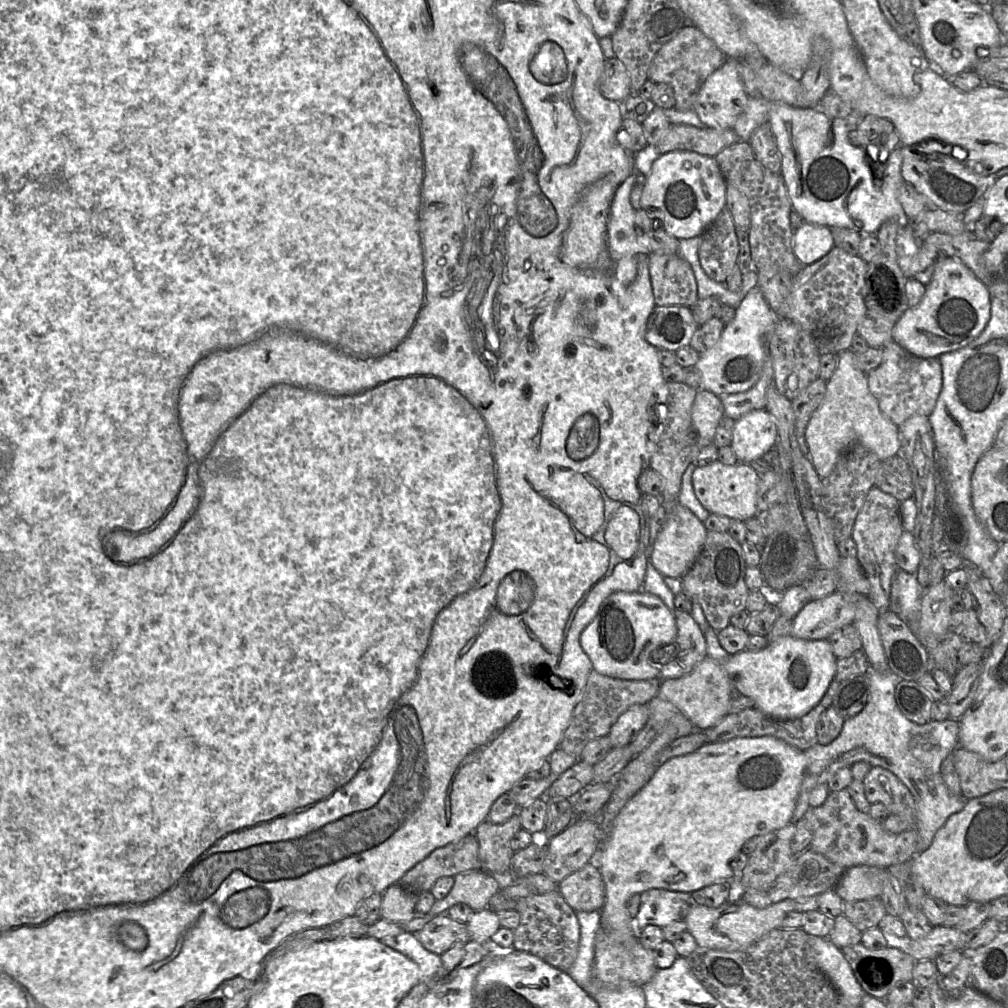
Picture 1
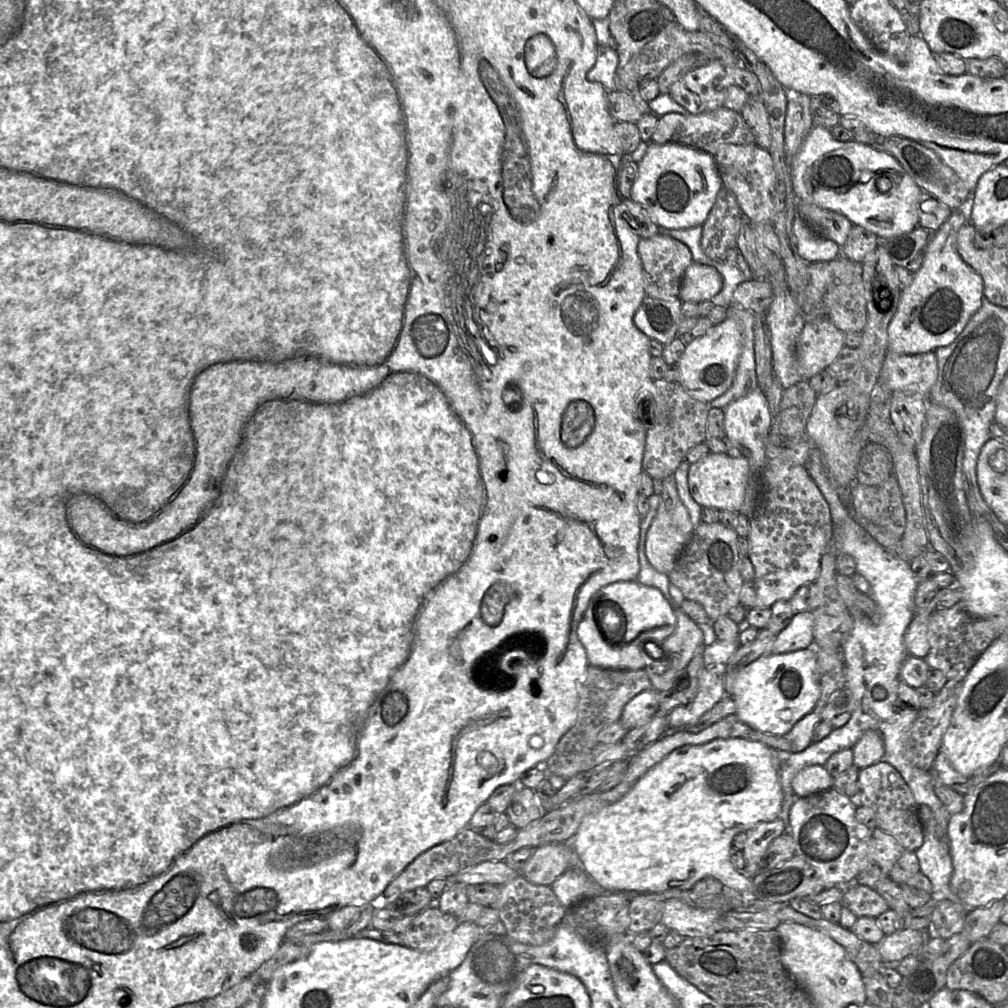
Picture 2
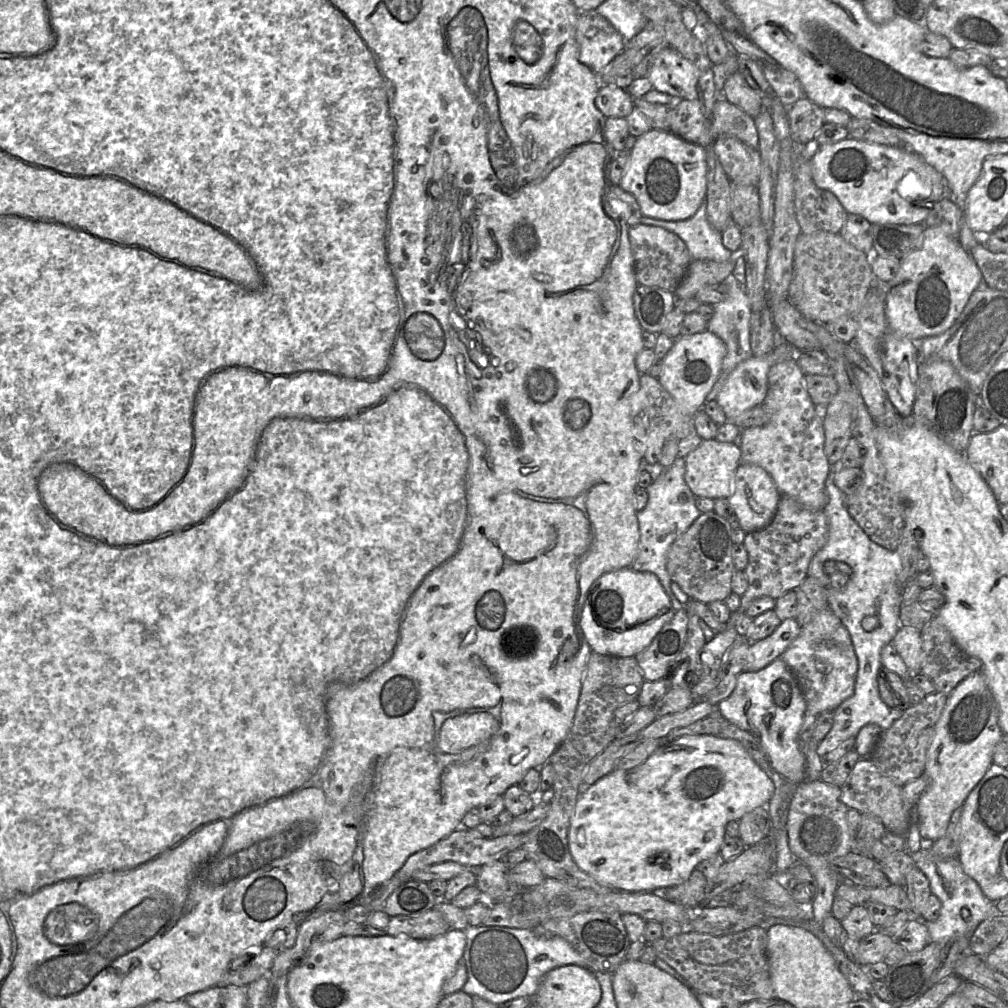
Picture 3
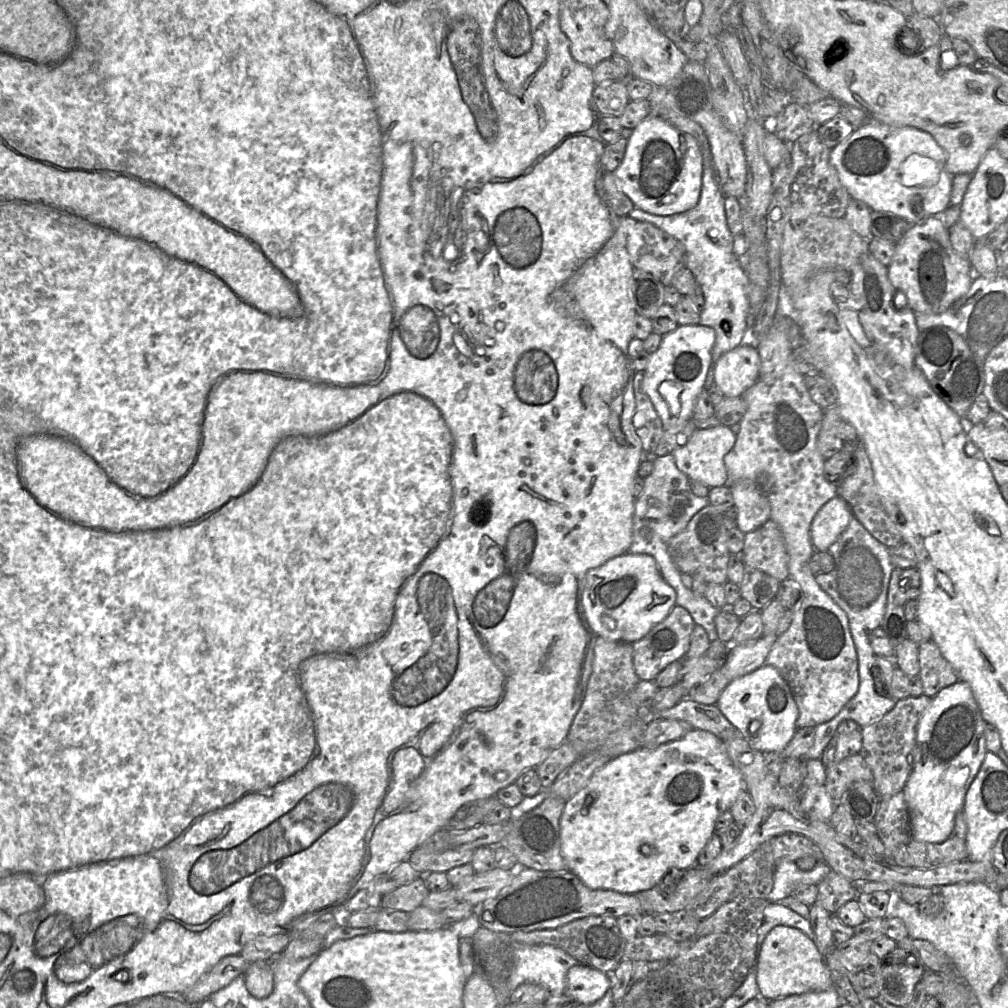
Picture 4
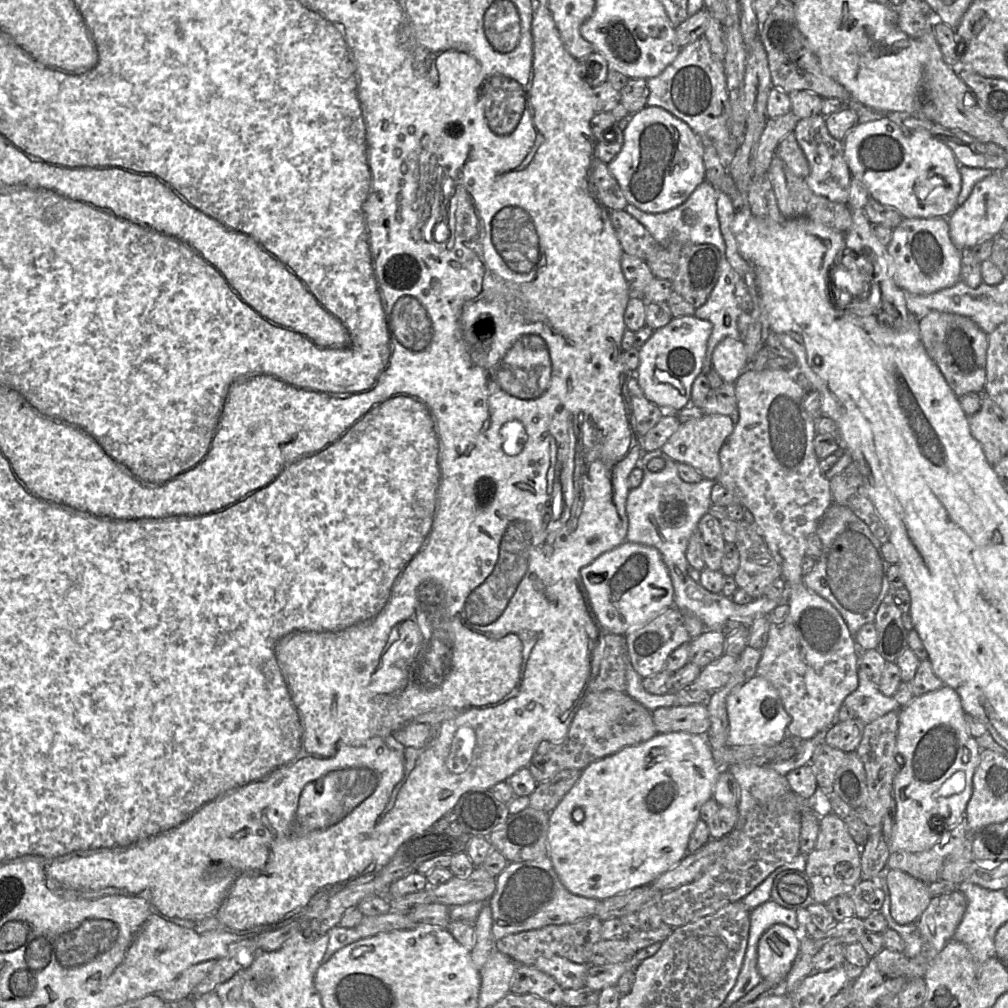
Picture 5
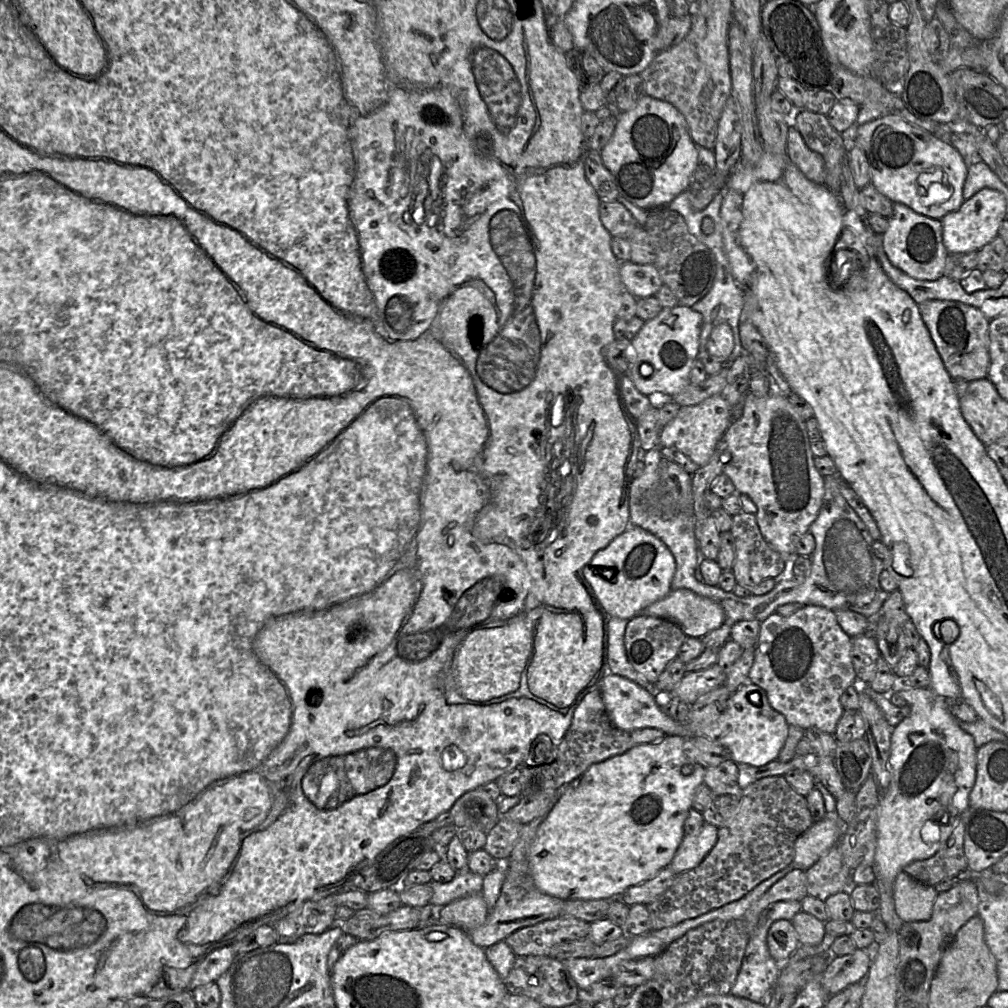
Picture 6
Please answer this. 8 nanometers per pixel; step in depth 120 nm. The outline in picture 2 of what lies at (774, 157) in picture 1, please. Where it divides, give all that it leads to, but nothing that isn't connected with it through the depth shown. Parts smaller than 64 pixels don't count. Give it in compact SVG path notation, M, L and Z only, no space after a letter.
M749 97L740 113L755 136L755 144L768 151L772 136L767 111L762 100Z

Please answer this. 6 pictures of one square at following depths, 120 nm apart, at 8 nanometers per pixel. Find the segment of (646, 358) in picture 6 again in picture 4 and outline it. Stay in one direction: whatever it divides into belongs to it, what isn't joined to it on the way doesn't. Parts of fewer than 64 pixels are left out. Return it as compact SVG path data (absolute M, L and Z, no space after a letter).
M701 324L678 325L674 331L664 335L659 348L648 355L647 367L644 370L643 388L662 420L664 432L677 433L692 418L695 400L702 390L706 390L704 384L712 361L712 349L715 340L716 332L709 326Z

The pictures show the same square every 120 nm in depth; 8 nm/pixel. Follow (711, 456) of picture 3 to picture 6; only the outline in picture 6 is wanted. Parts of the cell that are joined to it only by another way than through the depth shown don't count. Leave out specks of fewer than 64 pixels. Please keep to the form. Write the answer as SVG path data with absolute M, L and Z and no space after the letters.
M713 395L696 405L680 406L675 418L662 428L659 446L675 448L701 467L708 463L730 424L731 408L721 395Z

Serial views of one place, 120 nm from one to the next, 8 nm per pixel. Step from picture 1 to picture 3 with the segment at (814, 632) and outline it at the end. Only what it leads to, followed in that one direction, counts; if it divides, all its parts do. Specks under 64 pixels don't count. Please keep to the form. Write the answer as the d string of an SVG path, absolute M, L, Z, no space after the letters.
M787 618L766 638L751 643L746 656L745 670L758 671L780 658L798 637L802 627L796 618Z

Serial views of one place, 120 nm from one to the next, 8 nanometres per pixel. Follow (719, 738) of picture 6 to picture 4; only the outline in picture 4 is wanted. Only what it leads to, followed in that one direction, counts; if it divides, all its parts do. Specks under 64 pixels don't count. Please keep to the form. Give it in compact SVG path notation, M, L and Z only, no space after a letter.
M771 665L736 678L723 690L717 707L748 742L764 754L782 751L795 733L798 708L786 681Z

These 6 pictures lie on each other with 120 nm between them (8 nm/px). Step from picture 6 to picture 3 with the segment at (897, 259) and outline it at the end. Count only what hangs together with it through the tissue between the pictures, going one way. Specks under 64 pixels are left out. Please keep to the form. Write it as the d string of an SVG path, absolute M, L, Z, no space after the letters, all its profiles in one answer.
M926 226L919 246L900 260L898 273L888 282L885 298L888 331L915 342L942 334L953 325L972 293L982 283L979 268L959 240L941 228Z

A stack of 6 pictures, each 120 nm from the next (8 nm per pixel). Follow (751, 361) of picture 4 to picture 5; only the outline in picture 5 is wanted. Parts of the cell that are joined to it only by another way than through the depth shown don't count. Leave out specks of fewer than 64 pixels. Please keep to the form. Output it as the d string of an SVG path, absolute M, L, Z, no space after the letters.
M732 337L721 340L713 350L712 366L724 382L735 383L748 366L743 340Z

